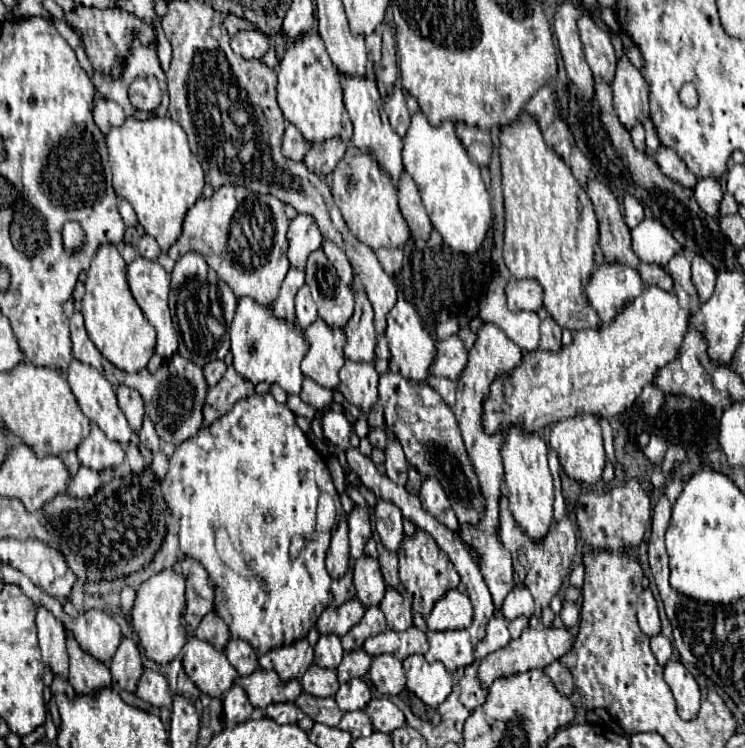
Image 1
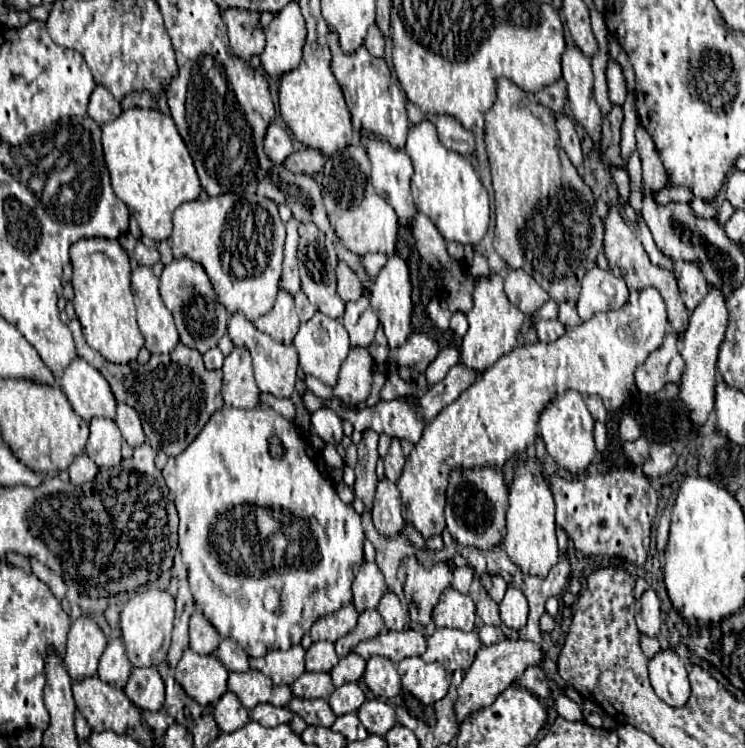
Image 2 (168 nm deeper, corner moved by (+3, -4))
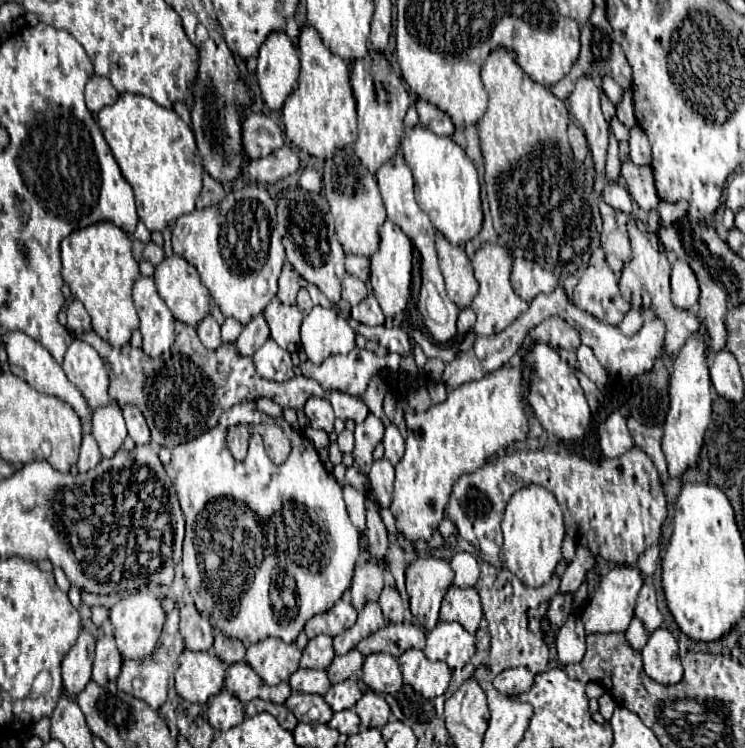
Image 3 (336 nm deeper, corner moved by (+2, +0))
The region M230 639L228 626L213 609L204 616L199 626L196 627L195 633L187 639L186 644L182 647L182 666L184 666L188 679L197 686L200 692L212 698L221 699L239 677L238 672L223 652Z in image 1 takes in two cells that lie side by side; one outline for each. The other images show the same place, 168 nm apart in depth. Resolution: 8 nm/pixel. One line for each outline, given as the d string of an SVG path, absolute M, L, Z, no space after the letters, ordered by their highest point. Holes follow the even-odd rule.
M214 609L204 616L194 634L199 640L205 640L220 651L225 650L226 644L231 639L228 626Z
M195 634L187 639L181 655L188 679L200 692L212 698L221 699L239 677L223 651L205 640L199 640Z

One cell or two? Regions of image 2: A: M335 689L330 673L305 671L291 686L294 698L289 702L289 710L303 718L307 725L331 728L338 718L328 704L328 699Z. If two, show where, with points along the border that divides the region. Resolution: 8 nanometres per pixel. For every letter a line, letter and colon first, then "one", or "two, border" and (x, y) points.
A: two, border (294, 697), (311, 698), (327, 699)

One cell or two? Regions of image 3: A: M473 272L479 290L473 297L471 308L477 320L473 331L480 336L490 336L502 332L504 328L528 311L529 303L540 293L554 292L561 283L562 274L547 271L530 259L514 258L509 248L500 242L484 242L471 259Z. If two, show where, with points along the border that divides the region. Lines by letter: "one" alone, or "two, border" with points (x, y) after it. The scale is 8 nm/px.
A: two, border (514, 258), (512, 260), (510, 284), (528, 303)

